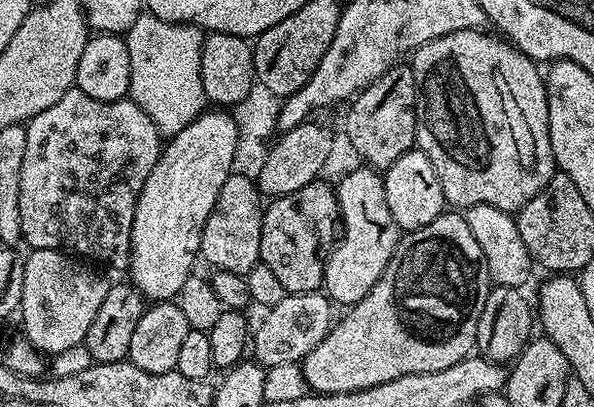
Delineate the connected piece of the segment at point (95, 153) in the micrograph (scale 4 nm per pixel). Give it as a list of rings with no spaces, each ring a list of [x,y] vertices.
[[[73,89],[62,93],[50,109],[42,109],[26,126],[26,149],[18,181],[18,217],[22,217],[23,242],[28,242],[32,249],[63,249],[93,264],[127,268],[128,256],[132,254],[130,233],[136,202],[162,150],[162,136],[154,121],[131,98],[98,101]]]

